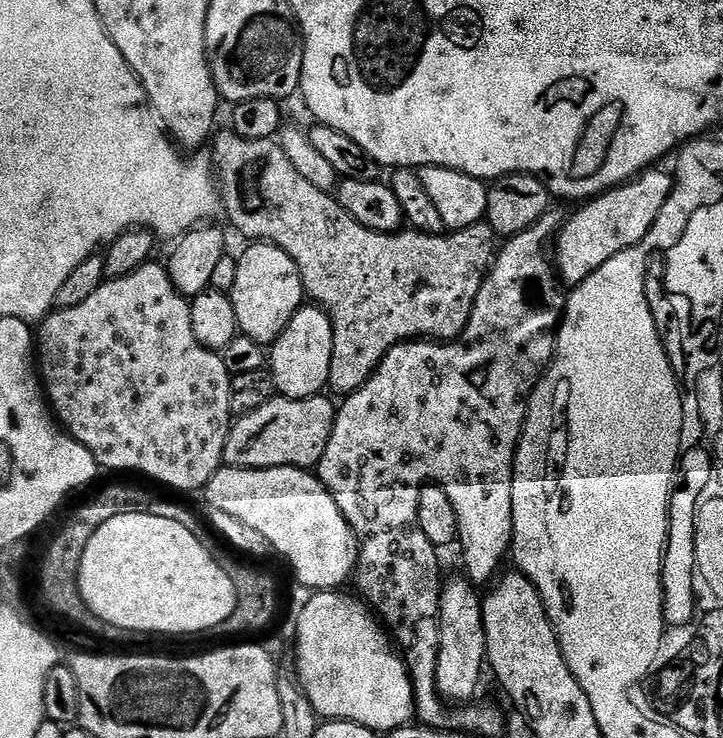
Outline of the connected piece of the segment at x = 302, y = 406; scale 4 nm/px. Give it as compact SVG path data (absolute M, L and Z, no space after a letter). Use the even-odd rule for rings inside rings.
M321 394L305 400L274 398L266 406L239 417L228 430L224 464L229 468L315 469L326 450L326 442L330 442L338 411L337 405L326 397Z

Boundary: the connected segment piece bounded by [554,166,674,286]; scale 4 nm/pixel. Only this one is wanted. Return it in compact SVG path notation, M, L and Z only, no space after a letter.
M653 166L611 191L593 196L591 200L581 203L577 207L580 209L569 220L567 217L561 223L560 231L554 237L554 267L565 285L575 286L586 282L586 278L590 278L594 270L606 266L614 254L622 254L622 250L638 246L638 242L650 234L650 226L654 226L658 214L662 214L662 206L668 201L674 187L673 177L658 169Z

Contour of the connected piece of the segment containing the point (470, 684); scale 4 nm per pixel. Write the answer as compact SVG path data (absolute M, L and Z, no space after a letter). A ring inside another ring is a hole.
M467 578L459 579L449 584L447 581L440 589L440 645L436 658L436 688L448 702L468 702L475 697L472 695L480 684L480 675L486 672L488 654L482 618L484 607L481 597L476 597L477 585Z

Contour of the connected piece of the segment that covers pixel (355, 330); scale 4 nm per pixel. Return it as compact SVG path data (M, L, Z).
M231 130L219 132L210 144L210 160L218 181L222 212L245 236L245 241L273 244L294 258L294 266L298 266L298 274L304 283L305 297L322 309L332 323L334 350L328 379L331 391L339 394L358 391L371 378L382 357L396 344L421 338L452 342L460 336L498 251L498 237L487 222L457 232L448 230L442 236L415 230L366 230L366 226L354 222L354 218L342 210L332 192L323 192L318 186L306 182L306 178L294 170L290 158L286 158L286 150L282 150L275 139L247 140Z

